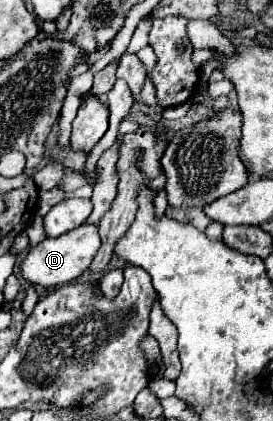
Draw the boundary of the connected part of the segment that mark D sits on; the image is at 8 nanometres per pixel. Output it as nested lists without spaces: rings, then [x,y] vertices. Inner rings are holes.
[[[85,222],[79,228],[75,228],[67,234],[61,234],[59,238],[45,238],[35,248],[31,248],[25,256],[25,260],[21,262],[21,272],[27,282],[33,282],[43,288],[57,288],[57,286],[63,286],[71,280],[79,278],[91,266],[99,246],[101,246],[101,238],[99,238],[97,224]]]

